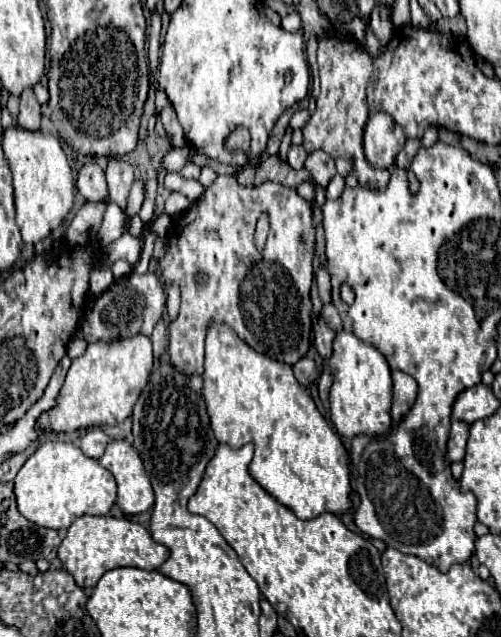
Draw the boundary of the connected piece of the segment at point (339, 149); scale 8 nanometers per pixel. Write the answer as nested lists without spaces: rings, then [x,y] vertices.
[[[330,37],[318,41],[318,67],[320,67],[320,95],[316,99],[316,111],[304,127],[302,147],[312,153],[324,149],[334,159],[342,157],[352,163],[358,183],[366,189],[382,191],[390,181],[386,169],[374,169],[368,165],[362,149],[362,133],[368,121],[368,103],[366,103],[366,85],[372,77],[372,57],[358,45]]]

